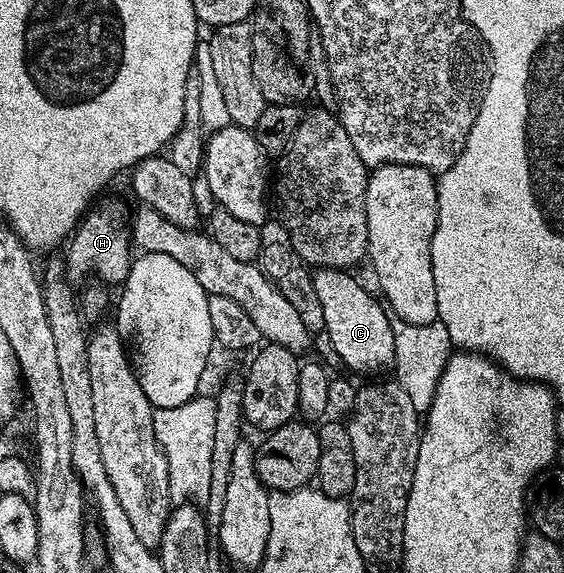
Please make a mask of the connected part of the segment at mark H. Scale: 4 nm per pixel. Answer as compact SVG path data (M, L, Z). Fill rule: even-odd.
M104 203L97 211L89 210L79 220L67 247L66 274L72 281L77 281L76 279L84 281L89 277L95 277L105 285L112 285L112 283L120 285L123 284L124 278L128 276L128 271L132 267L132 259L130 254L128 255L130 223L126 217L124 219L121 207L114 203Z

